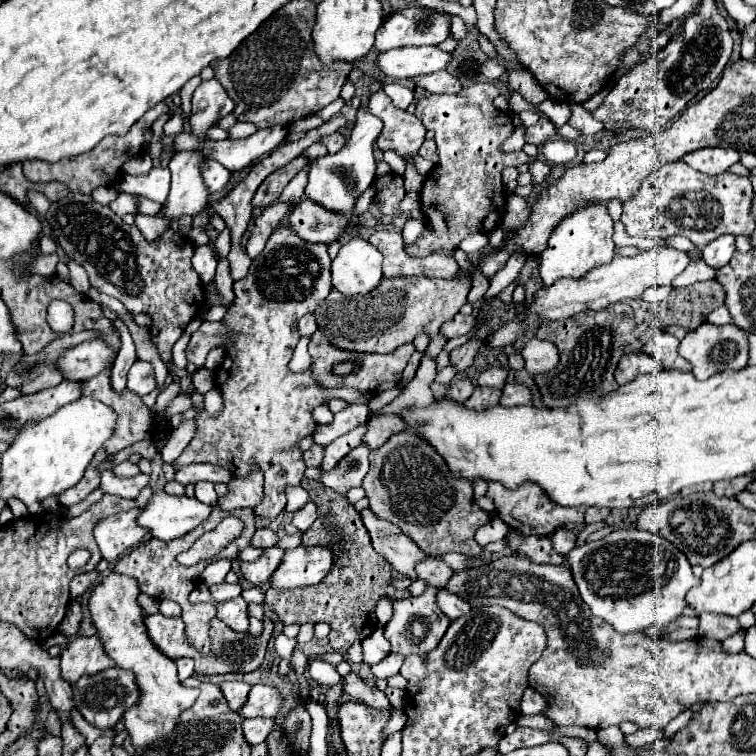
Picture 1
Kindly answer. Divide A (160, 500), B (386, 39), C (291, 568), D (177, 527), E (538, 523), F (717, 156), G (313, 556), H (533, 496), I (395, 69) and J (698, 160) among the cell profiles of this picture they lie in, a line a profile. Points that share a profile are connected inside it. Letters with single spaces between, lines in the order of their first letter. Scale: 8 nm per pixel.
A D
B
C G
E H
F J
I

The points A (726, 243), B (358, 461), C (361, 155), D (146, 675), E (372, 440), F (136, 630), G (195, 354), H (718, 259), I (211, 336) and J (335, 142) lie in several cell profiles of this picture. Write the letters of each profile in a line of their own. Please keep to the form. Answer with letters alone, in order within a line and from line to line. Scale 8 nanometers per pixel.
A H
B
C
D F
E
G I
J

